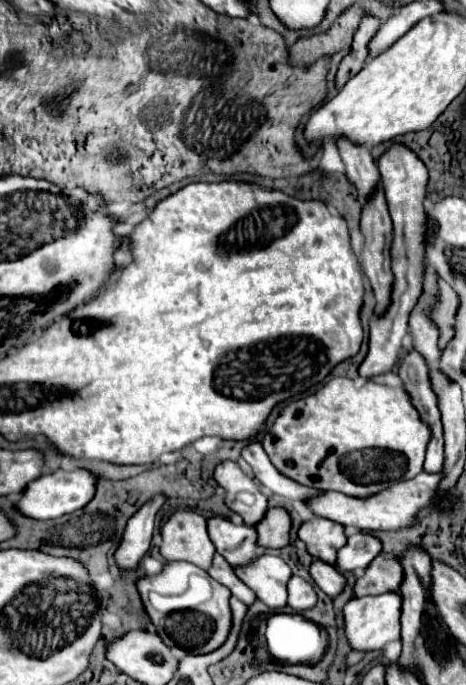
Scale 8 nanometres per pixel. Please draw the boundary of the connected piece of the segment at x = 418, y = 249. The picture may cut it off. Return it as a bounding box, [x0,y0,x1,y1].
[360,144,428,378]

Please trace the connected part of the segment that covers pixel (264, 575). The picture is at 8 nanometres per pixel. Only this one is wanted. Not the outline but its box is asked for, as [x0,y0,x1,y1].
[232,554,292,608]

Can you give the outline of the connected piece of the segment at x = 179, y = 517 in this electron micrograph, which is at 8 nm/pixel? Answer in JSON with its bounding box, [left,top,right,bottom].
[160,510,214,570]

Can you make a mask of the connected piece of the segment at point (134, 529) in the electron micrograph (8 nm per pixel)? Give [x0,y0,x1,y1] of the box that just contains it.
[116,494,166,570]

